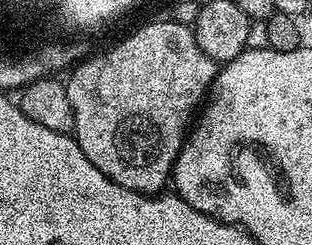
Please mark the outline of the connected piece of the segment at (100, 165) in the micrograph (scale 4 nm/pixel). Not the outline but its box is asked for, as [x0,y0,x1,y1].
[65,18,217,196]

